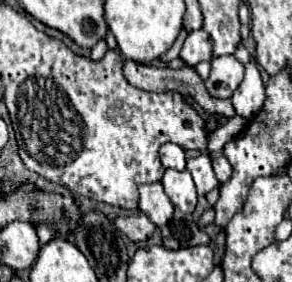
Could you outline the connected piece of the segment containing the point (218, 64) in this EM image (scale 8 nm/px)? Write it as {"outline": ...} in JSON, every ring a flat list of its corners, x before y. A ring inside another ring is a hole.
{"outline":[[234,55,212,59,212,71,206,79,206,89,216,99,230,99,244,79,244,67]]}

